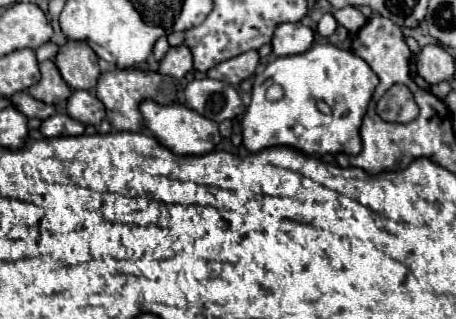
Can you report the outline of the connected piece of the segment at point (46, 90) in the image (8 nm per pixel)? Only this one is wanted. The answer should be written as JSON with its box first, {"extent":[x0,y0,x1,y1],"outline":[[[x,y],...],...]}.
{"extent":[27,60,71,104],"outline":[[[45,60],[39,64],[39,70],[41,70],[41,80],[37,84],[33,84],[27,92],[45,102],[45,104],[59,104],[59,102],[65,102],[71,94],[71,88],[67,86],[67,82],[61,78],[57,66],[53,64],[53,60]]]}

